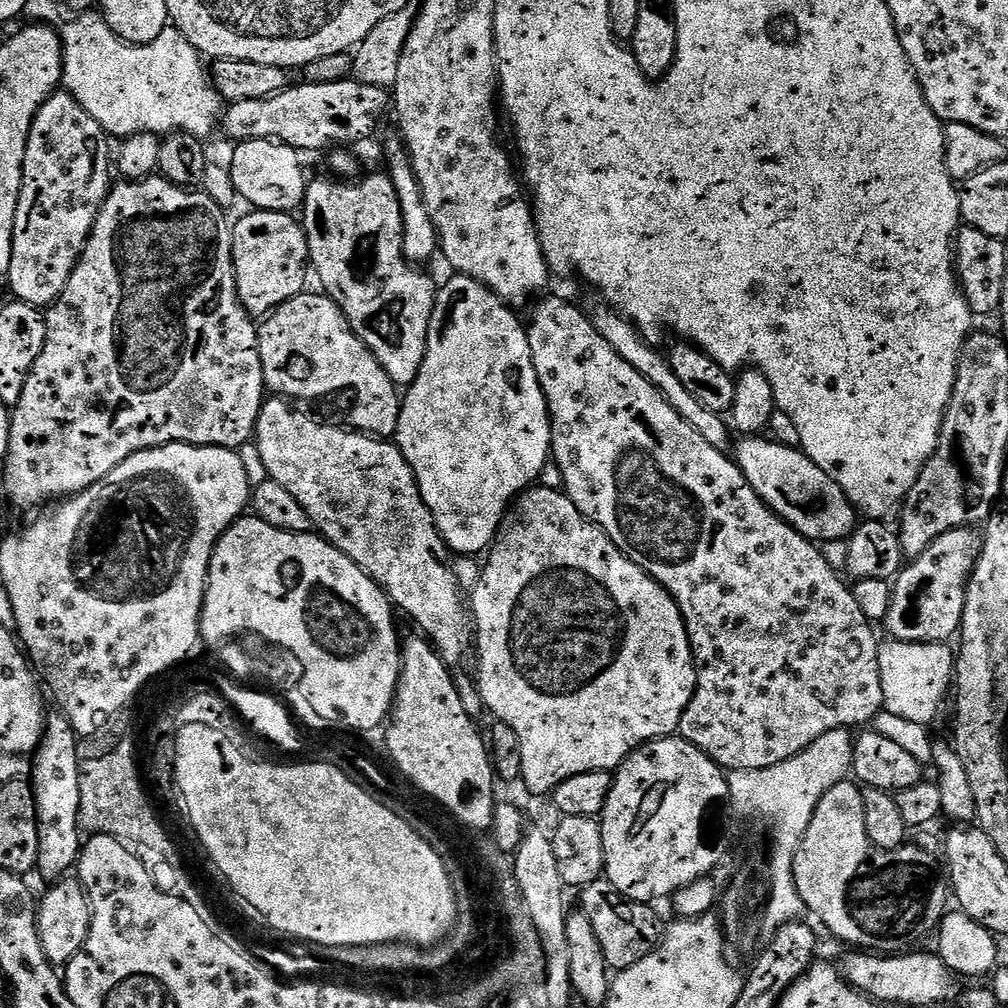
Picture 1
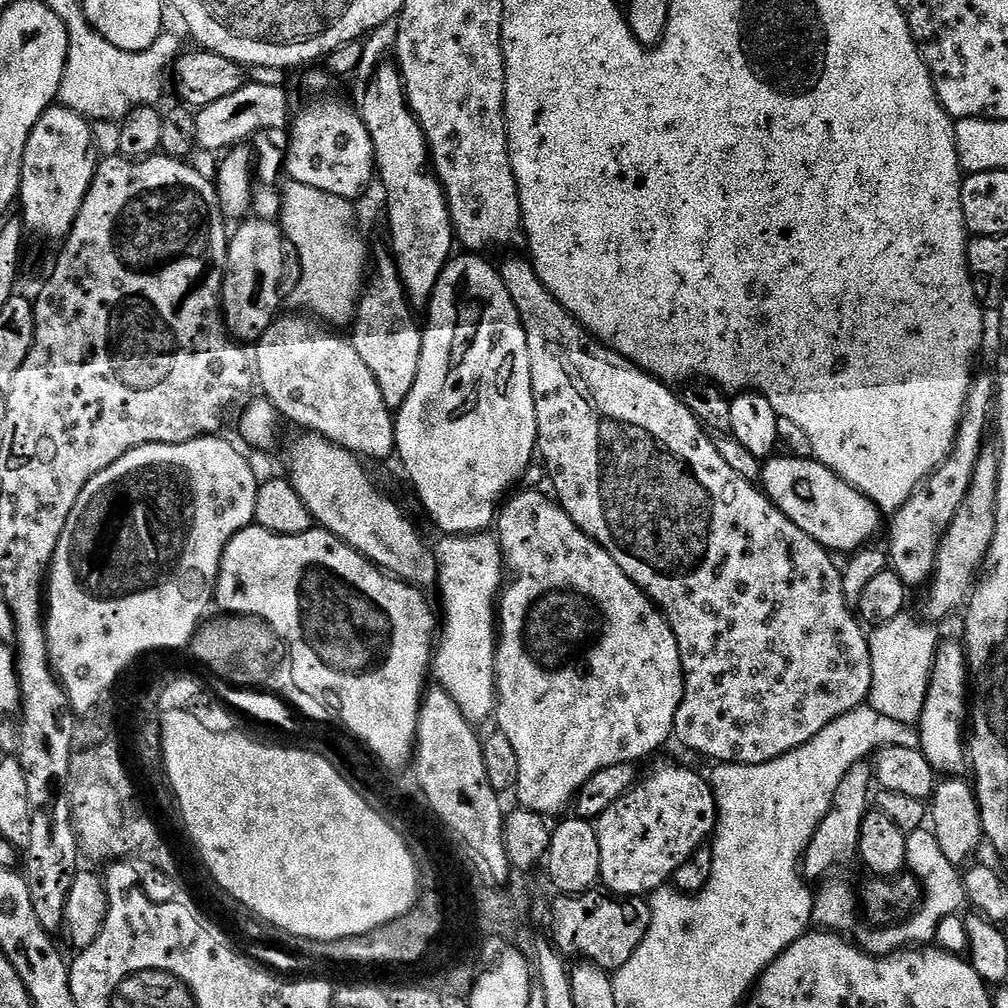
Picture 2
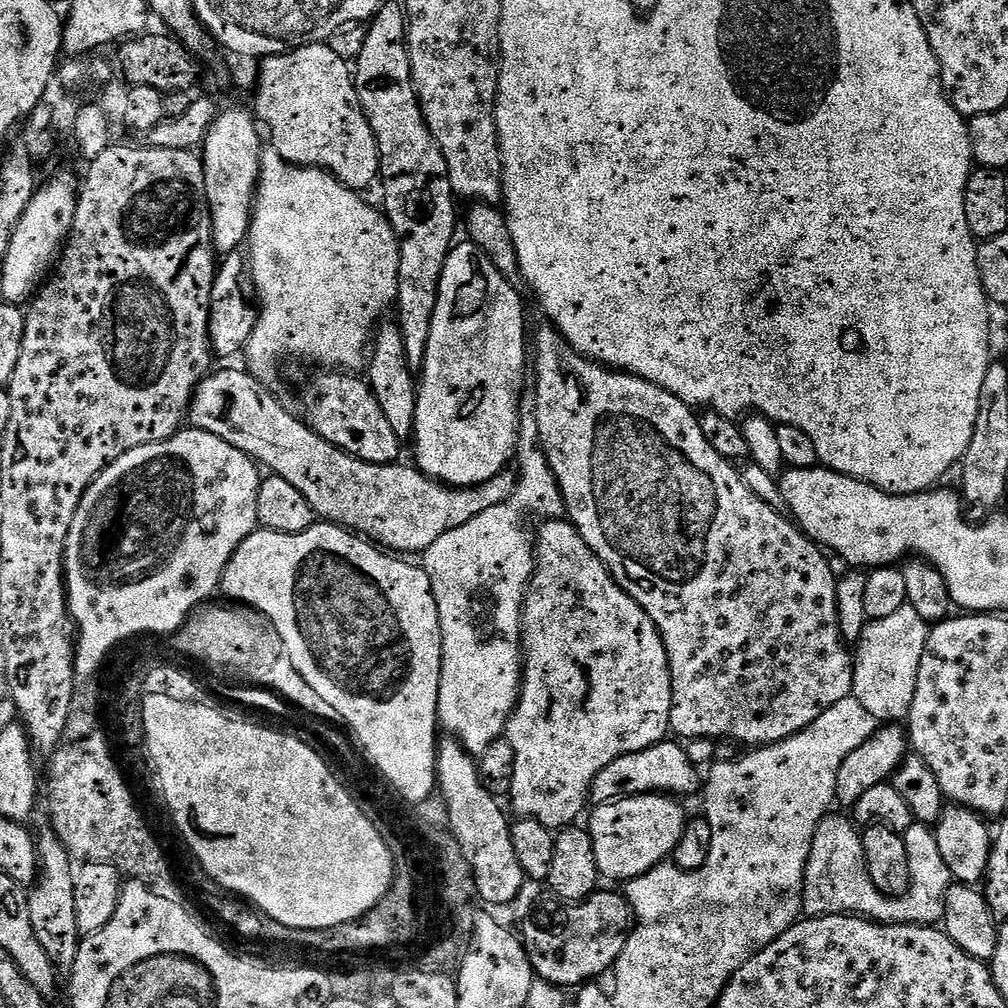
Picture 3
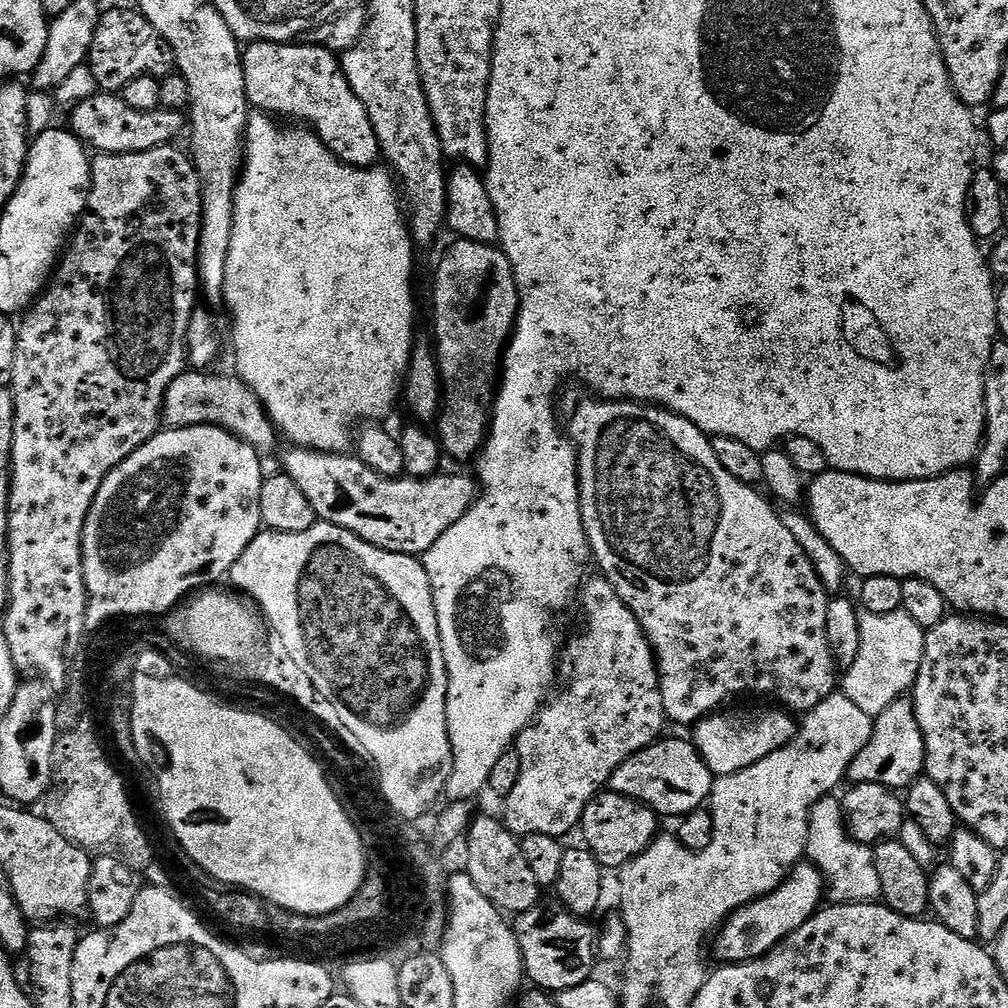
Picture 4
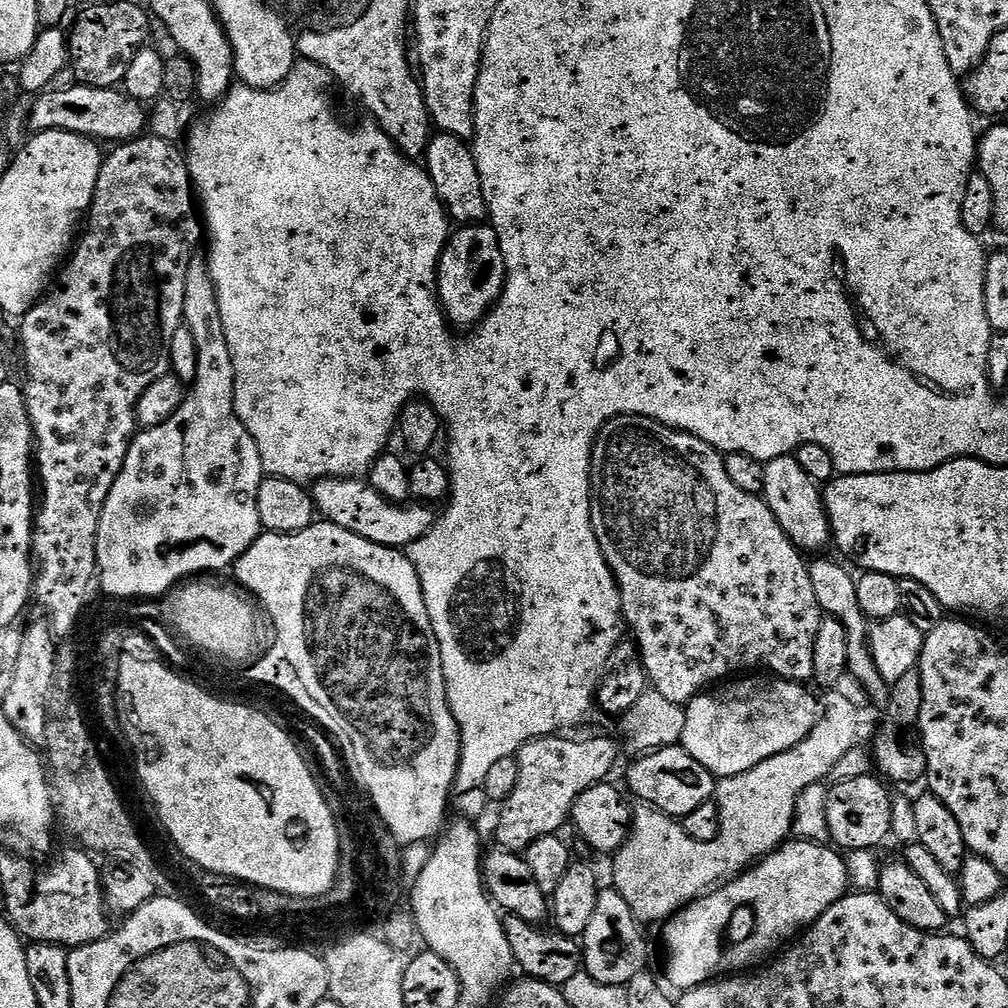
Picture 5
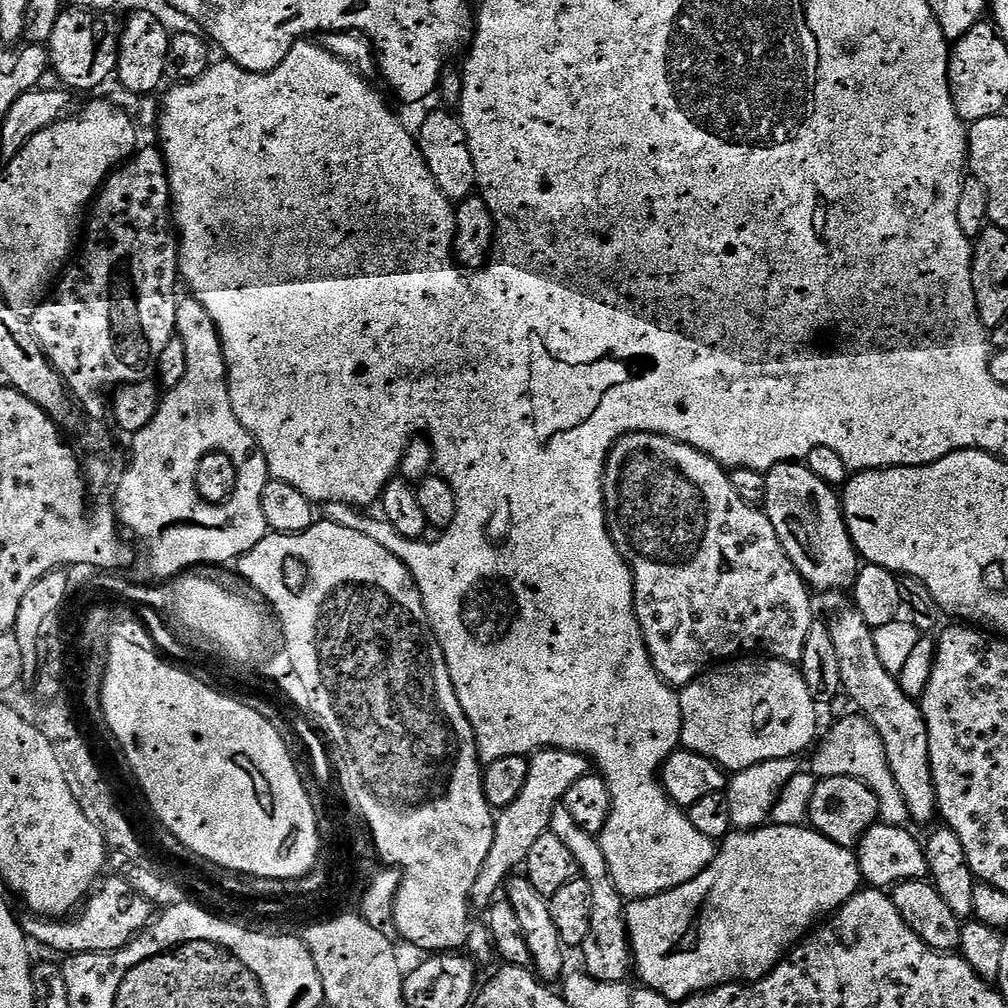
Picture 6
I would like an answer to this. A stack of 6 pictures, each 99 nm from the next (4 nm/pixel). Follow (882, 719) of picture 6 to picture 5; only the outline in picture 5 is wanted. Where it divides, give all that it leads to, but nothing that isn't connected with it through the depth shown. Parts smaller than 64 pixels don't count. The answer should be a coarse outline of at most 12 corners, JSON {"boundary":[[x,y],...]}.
{"boundary":[[836,560],[809,563],[821,613],[846,626],[848,676],[874,703],[888,698],[858,606],[857,577]]}

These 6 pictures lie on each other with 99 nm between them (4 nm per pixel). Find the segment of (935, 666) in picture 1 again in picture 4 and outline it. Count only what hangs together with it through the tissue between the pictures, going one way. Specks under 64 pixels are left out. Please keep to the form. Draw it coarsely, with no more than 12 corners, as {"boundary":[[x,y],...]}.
{"boundary":[[904,611],[860,613],[842,691],[876,717],[911,693],[926,629]]}

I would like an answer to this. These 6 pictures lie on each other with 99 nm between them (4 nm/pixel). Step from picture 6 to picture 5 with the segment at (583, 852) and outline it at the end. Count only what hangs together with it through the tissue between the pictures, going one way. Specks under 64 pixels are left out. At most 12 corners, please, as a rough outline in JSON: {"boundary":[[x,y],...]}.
{"boundary":[[601,889],[580,937],[596,982],[627,987],[648,948],[619,891]]}

